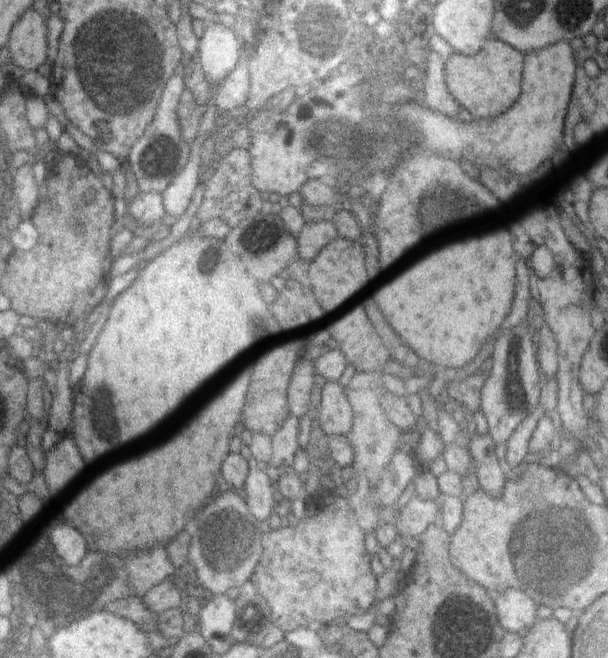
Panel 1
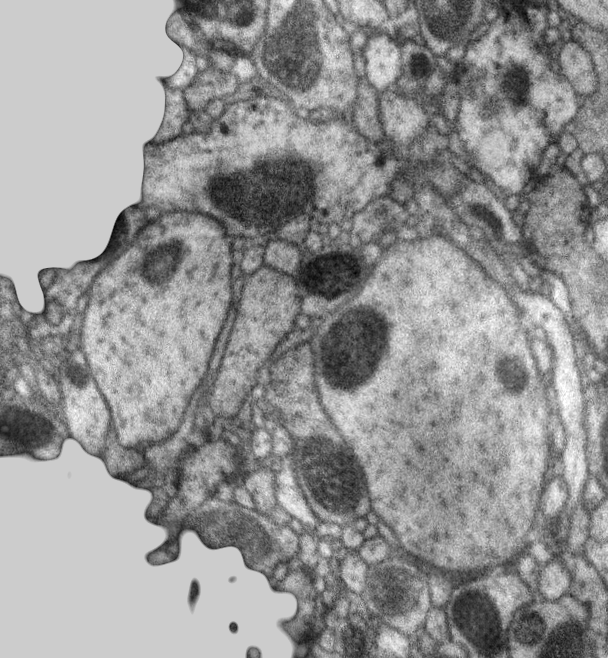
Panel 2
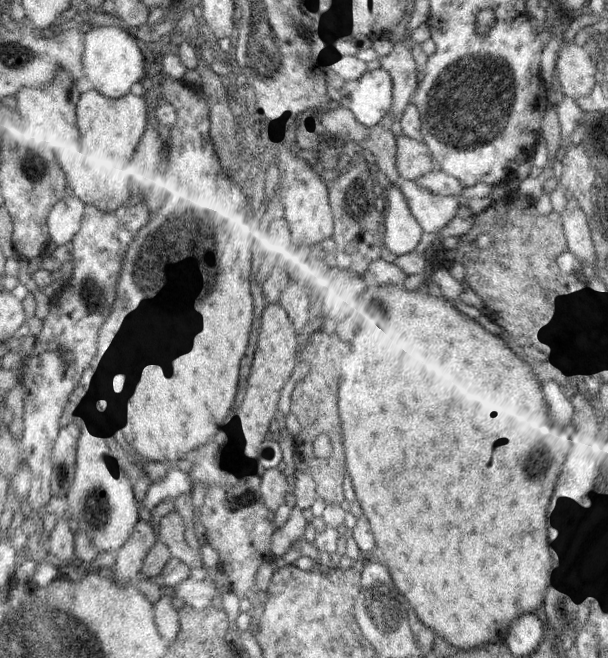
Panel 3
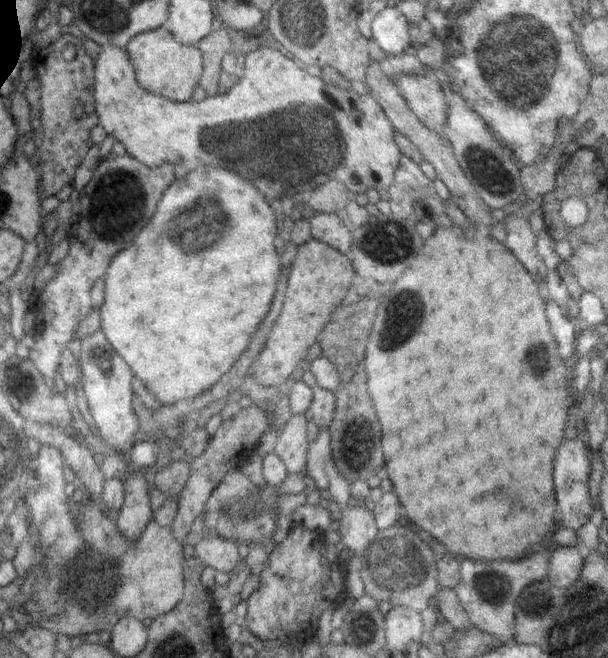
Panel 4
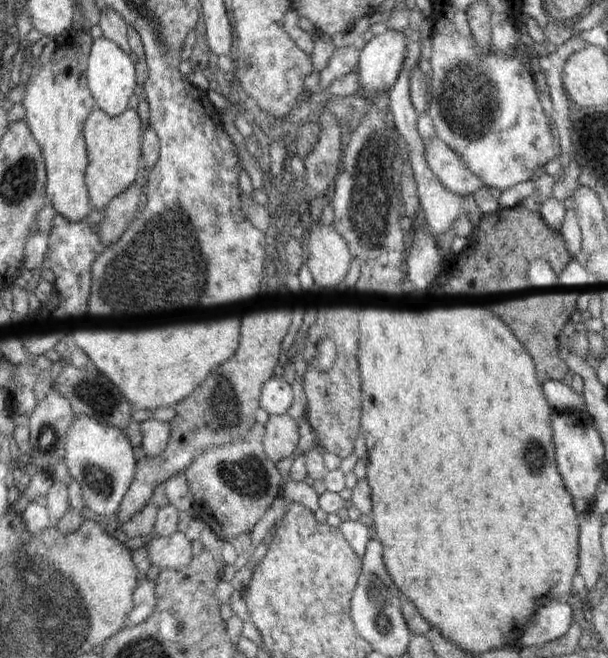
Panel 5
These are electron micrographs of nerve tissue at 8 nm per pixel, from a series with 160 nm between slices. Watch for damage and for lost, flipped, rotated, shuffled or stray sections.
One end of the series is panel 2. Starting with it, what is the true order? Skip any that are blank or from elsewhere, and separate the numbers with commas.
2, 4, 1, 3, 5

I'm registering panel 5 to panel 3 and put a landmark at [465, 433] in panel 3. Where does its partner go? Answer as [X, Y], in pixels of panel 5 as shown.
[463, 414]

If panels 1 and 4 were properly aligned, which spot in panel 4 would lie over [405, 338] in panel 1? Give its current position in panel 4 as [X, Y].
[222, 365]

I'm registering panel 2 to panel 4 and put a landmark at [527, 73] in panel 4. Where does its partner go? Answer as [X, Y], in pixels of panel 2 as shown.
[507, 101]

